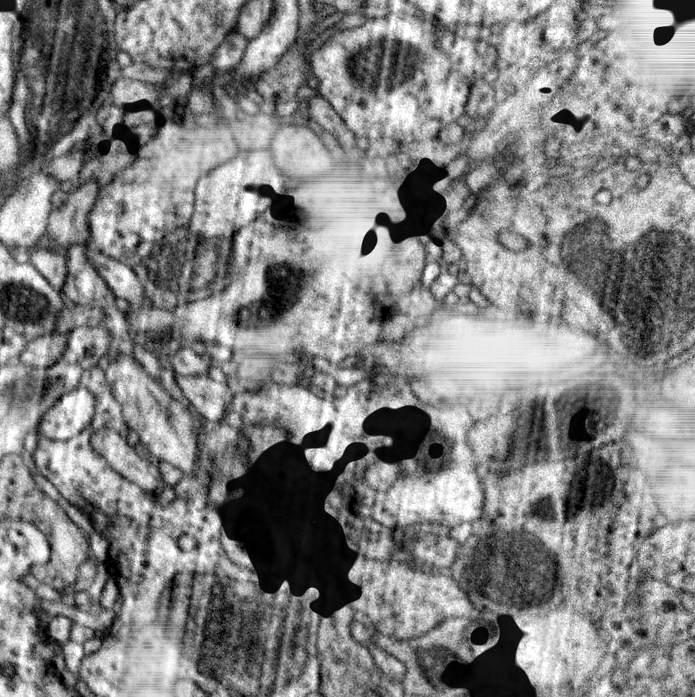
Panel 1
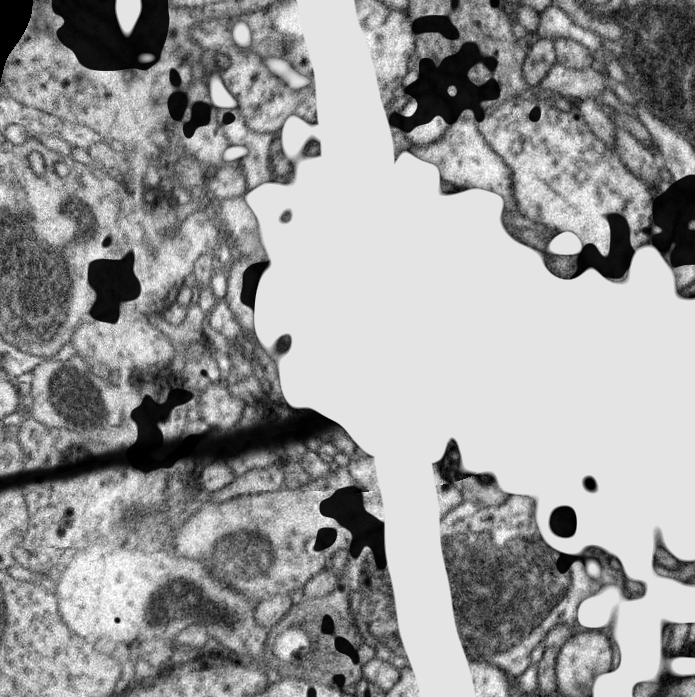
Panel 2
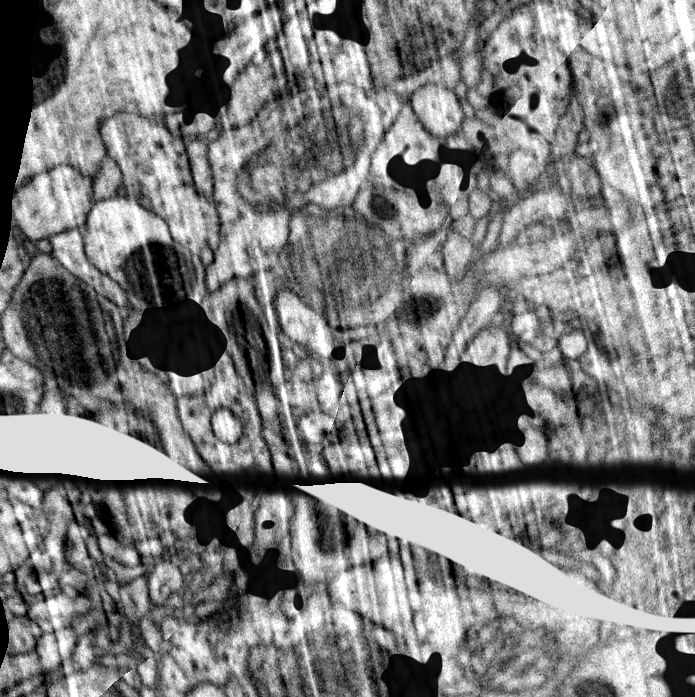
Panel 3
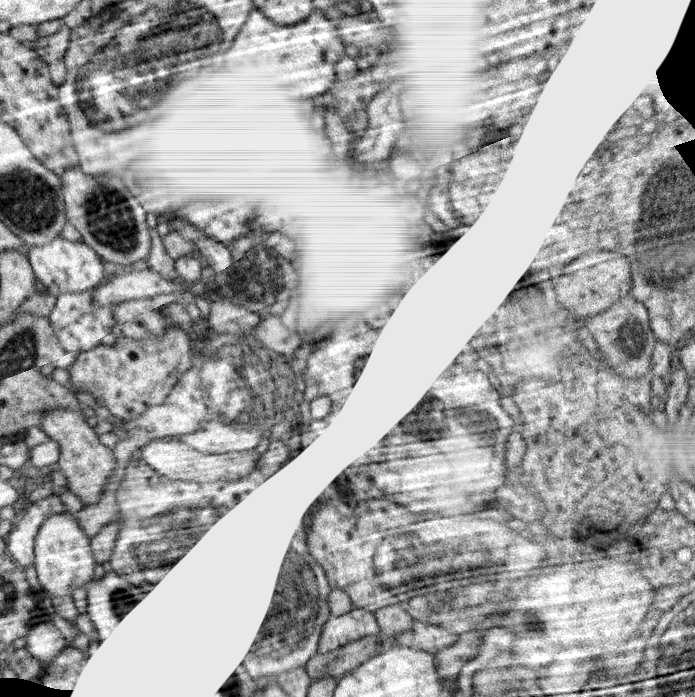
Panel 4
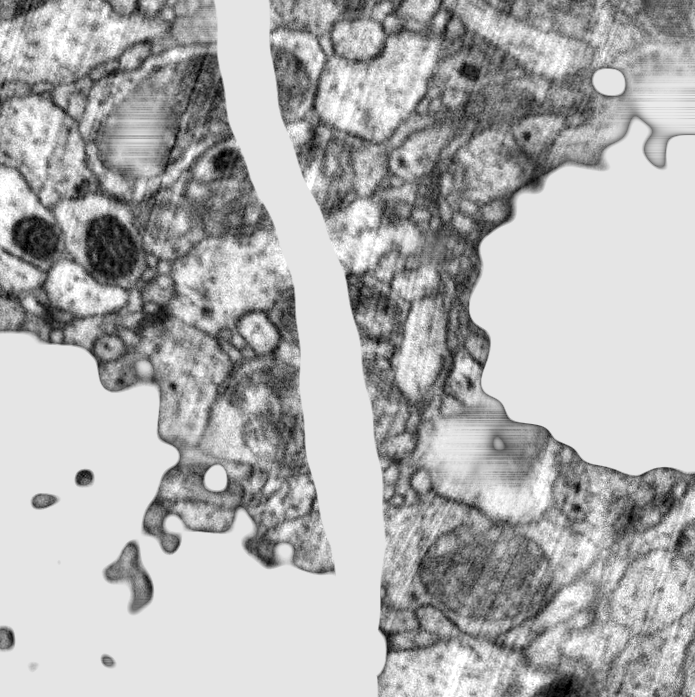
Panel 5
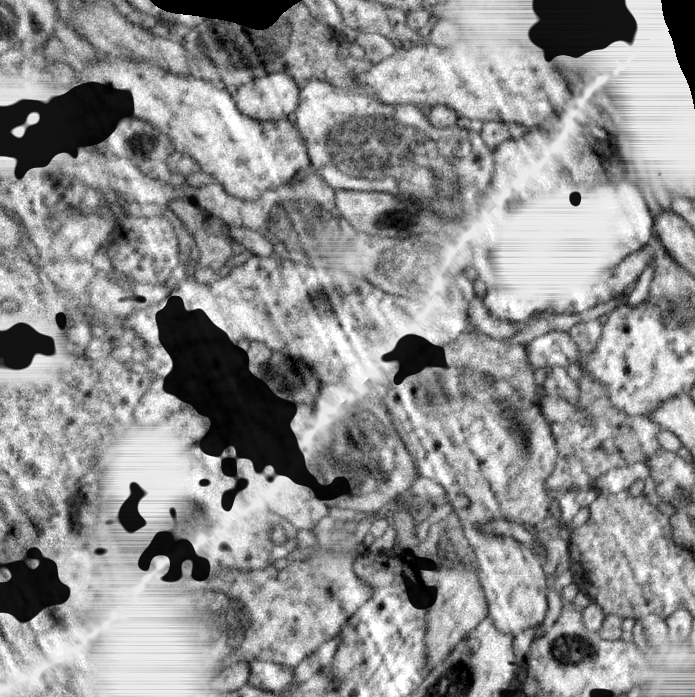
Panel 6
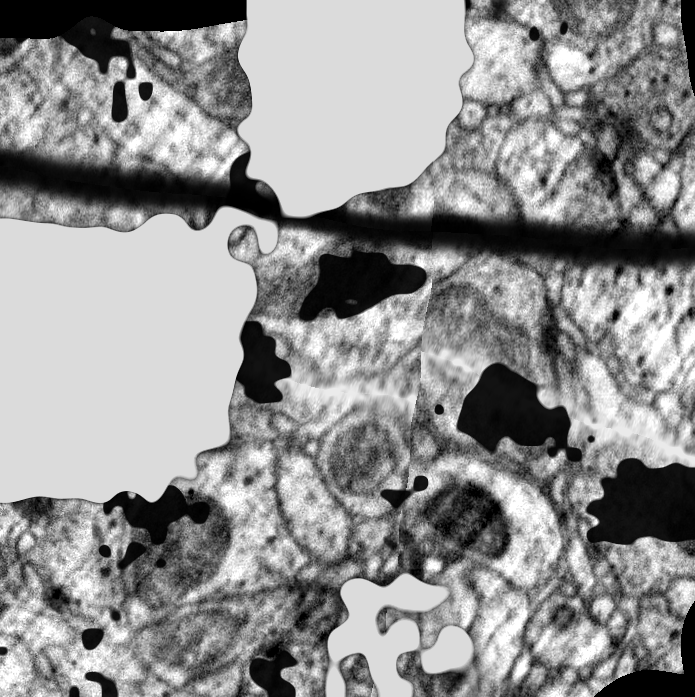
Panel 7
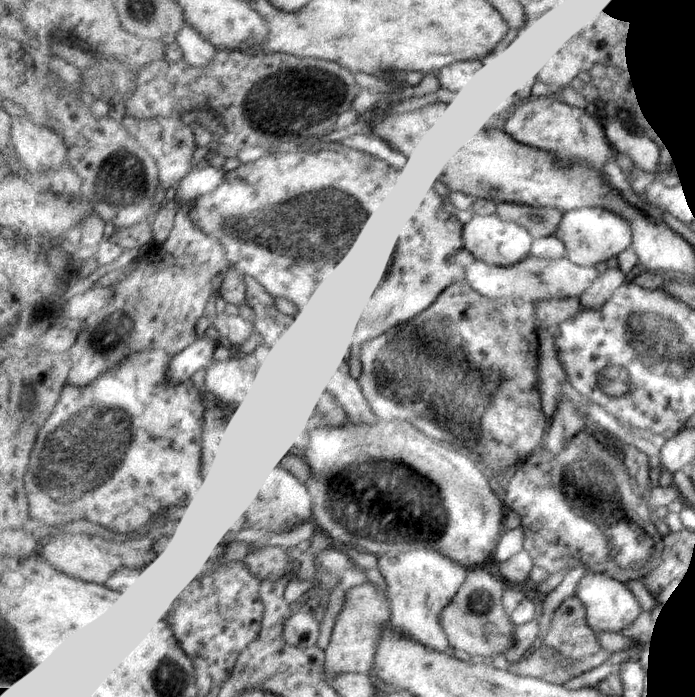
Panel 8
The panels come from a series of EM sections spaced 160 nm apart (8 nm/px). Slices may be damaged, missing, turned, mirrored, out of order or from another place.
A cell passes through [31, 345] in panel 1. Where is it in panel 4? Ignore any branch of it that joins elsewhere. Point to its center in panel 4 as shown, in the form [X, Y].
[15, 281]

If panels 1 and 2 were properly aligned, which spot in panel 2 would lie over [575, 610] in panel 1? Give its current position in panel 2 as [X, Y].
[100, 552]

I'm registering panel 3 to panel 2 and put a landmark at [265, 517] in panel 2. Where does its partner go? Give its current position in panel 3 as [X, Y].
[482, 614]

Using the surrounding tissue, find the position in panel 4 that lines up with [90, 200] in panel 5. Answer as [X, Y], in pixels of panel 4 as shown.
[75, 155]

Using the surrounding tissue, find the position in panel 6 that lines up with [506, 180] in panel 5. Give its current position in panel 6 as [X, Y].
[126, 260]

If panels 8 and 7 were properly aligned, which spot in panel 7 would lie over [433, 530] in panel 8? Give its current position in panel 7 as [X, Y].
[491, 531]

